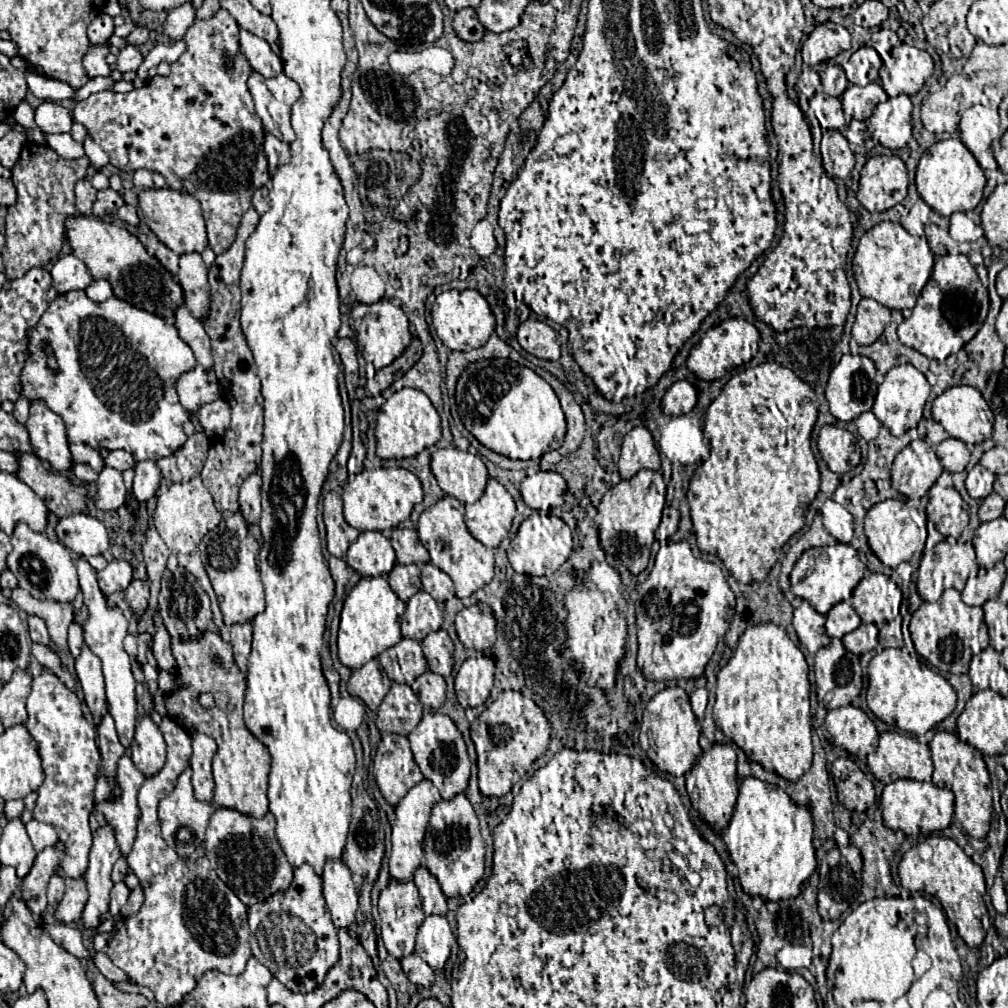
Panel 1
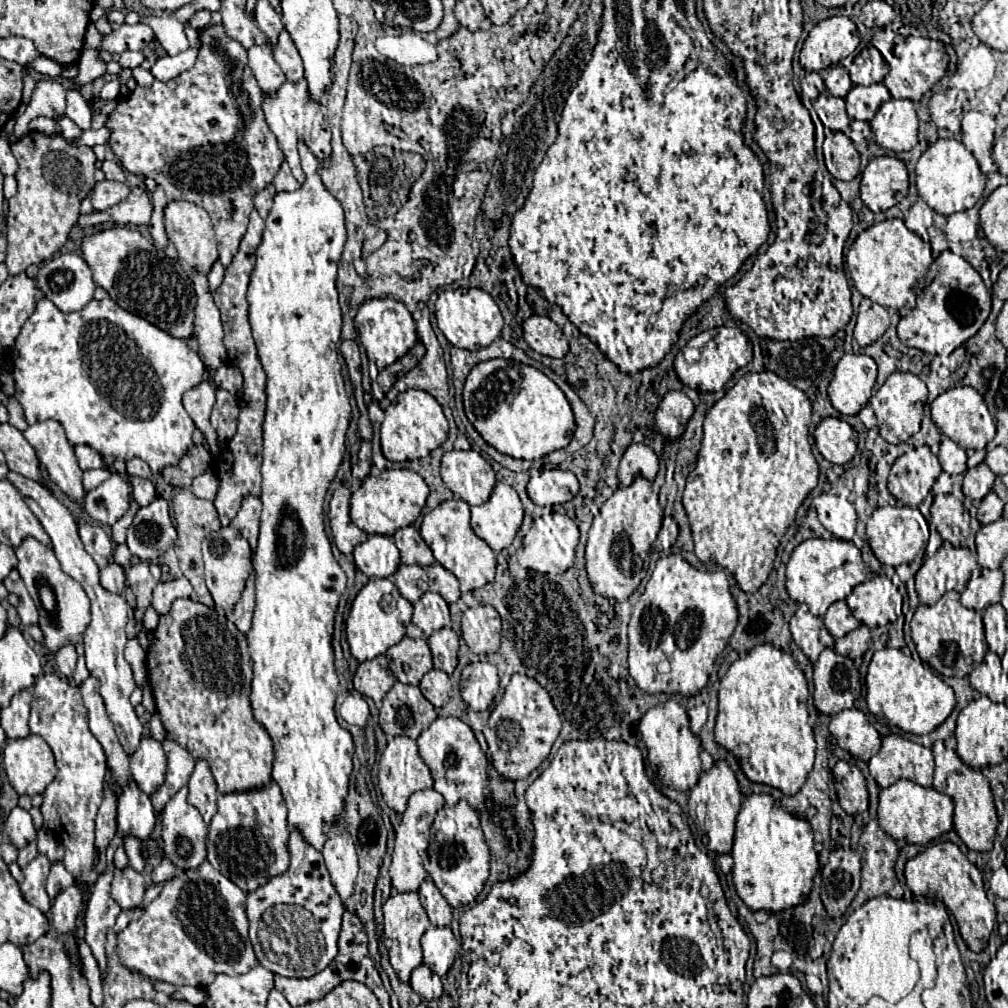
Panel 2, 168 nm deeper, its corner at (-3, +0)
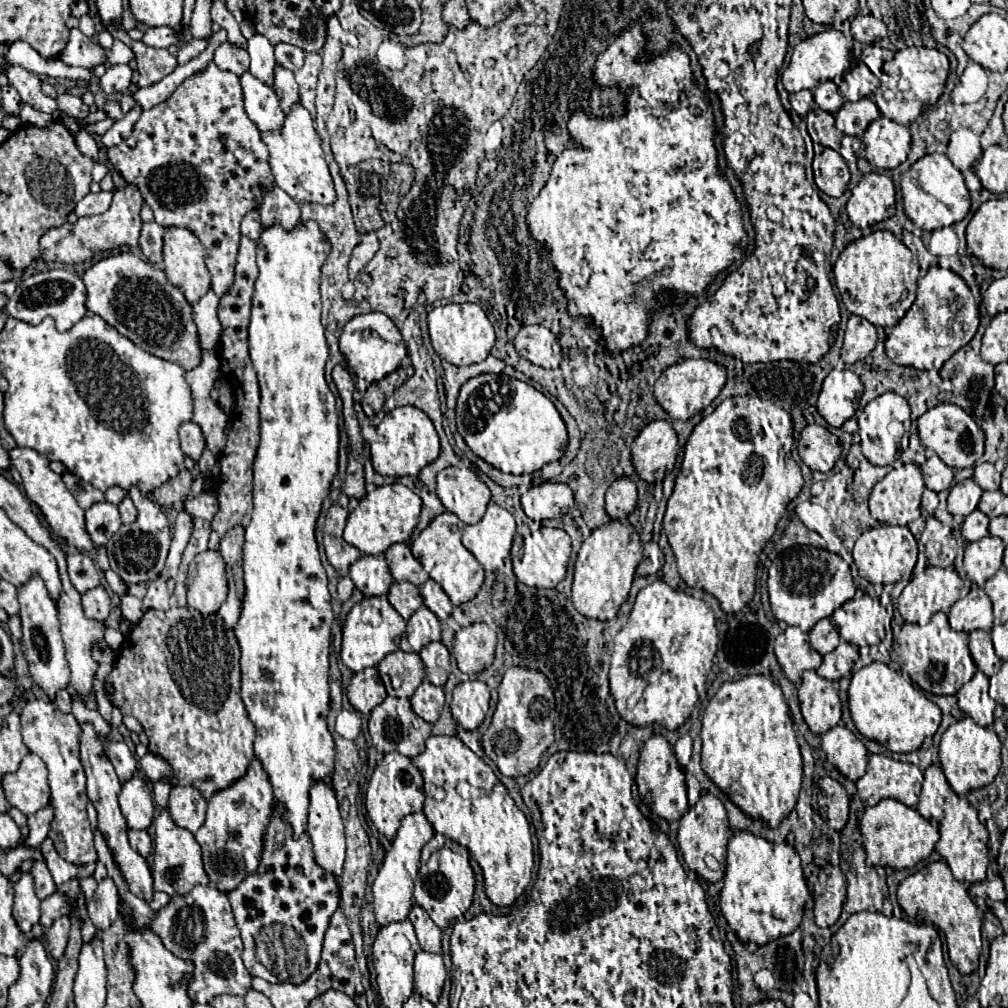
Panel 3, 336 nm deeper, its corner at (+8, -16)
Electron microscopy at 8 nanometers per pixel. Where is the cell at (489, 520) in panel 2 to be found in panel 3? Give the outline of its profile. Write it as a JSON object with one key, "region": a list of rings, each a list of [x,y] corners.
{"region":[[[490,502],[480,522],[464,526],[462,544],[474,554],[474,558],[484,566],[484,570],[492,572],[500,568],[508,558],[514,532],[514,516],[498,504]]]}

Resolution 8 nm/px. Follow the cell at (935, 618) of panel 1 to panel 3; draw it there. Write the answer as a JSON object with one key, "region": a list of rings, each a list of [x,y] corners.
{"region":[[[936,612],[926,626],[904,624],[893,650],[894,659],[902,664],[902,670],[912,682],[932,694],[956,694],[978,670],[969,651],[968,634],[954,632],[944,612]]]}

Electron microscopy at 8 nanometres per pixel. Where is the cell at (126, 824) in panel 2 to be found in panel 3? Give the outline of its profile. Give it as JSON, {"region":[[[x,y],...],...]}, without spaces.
{"region":[[[128,828],[128,842],[130,846],[140,854],[140,856],[148,856],[150,850],[152,850],[152,842],[150,842],[150,836],[146,830],[134,830],[134,828]]]}

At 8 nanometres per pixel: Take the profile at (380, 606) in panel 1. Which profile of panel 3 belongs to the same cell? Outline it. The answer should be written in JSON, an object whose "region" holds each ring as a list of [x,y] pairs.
{"region":[[[376,596],[376,598],[364,598],[362,602],[358,602],[350,614],[346,616],[344,628],[342,628],[342,650],[340,650],[340,658],[342,662],[352,670],[352,672],[360,672],[364,668],[370,666],[378,666],[380,660],[398,650],[400,638],[406,630],[406,622],[402,620],[402,616],[390,606],[386,596]]]}

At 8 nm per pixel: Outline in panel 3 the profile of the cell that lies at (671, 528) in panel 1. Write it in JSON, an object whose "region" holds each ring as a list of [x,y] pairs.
{"region":[[[646,542],[644,544],[644,558],[636,568],[636,574],[640,576],[648,576],[648,574],[656,574],[664,565],[664,554],[660,546],[656,542]]]}

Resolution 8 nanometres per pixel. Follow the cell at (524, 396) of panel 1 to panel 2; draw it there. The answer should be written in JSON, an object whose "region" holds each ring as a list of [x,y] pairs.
{"region":[[[487,360],[483,364],[477,364],[467,380],[465,380],[465,390],[463,390],[463,404],[465,404],[465,414],[469,422],[475,426],[475,430],[483,436],[487,444],[497,448],[501,454],[521,458],[521,460],[539,460],[553,450],[565,448],[573,434],[575,434],[575,418],[569,400],[561,392],[561,388],[547,378],[543,372],[539,372],[533,366],[519,364],[517,360]]]}

